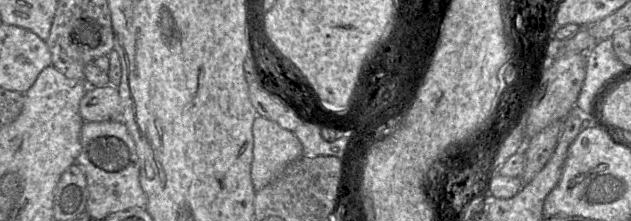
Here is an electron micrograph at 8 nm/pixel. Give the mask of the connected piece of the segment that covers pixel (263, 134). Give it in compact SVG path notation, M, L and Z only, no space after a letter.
M257 116L253 123L251 180L255 192L273 182L292 161L303 156L303 147L294 132Z

